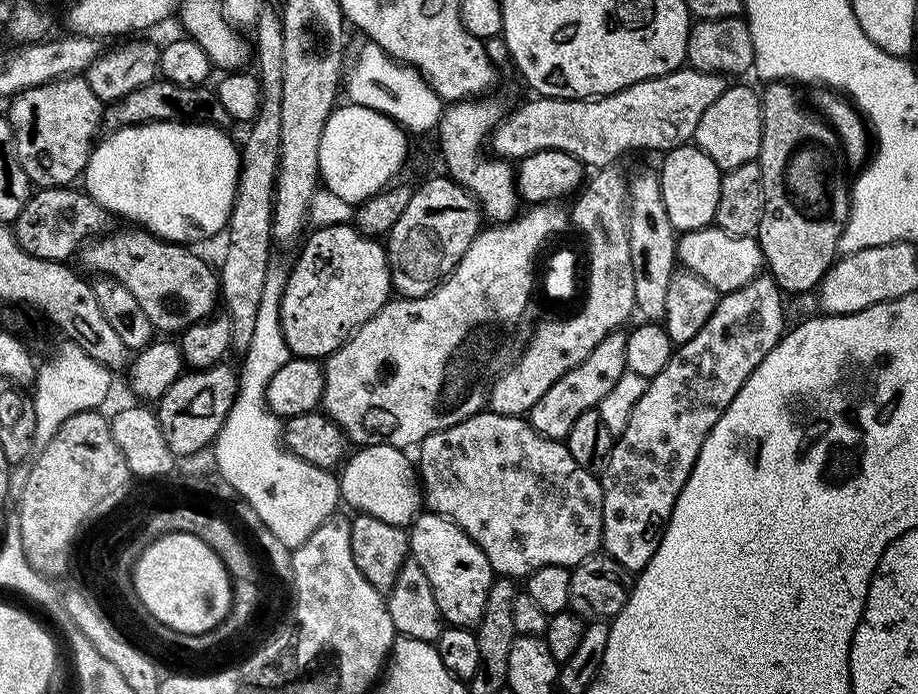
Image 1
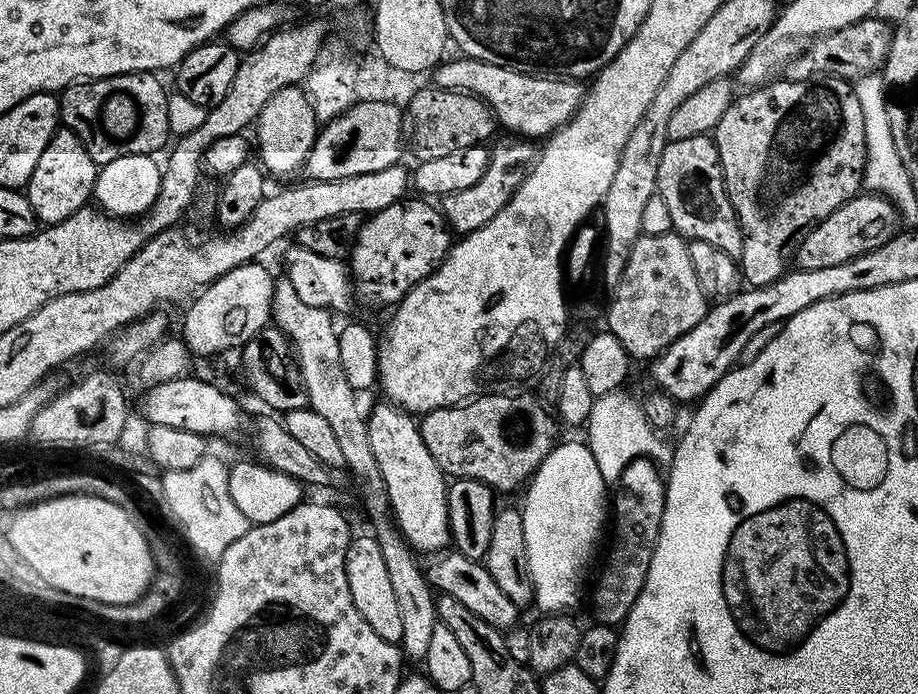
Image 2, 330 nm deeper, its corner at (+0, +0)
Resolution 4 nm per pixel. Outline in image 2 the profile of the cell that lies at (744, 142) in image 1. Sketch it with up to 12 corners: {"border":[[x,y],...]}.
{"border":[[711,135],[669,140],[656,190],[685,240],[740,257]]}

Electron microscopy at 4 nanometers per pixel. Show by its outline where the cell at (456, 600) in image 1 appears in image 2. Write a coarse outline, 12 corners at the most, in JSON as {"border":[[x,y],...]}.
{"border":[[367,413],[395,527],[413,549],[449,547],[448,484],[419,423]]}

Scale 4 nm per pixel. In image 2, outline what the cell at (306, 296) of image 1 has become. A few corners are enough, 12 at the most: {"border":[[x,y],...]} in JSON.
{"border":[[405,198],[361,223],[357,297],[395,306],[448,255],[444,213]]}

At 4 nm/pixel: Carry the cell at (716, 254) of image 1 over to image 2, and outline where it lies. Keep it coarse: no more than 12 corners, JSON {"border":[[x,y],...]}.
{"border":[[857,194],[799,241],[802,268],[834,266],[896,235],[897,213]]}

